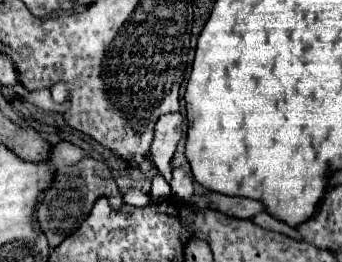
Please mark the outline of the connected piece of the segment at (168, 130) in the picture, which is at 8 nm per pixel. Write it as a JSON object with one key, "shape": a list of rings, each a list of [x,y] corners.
{"shape":[[[180,113],[162,115],[156,123],[154,141],[152,141],[152,147],[150,147],[150,159],[168,183],[172,179],[170,159],[176,151],[176,145],[180,141],[180,137],[182,137],[182,123],[184,121],[182,121]]]}

